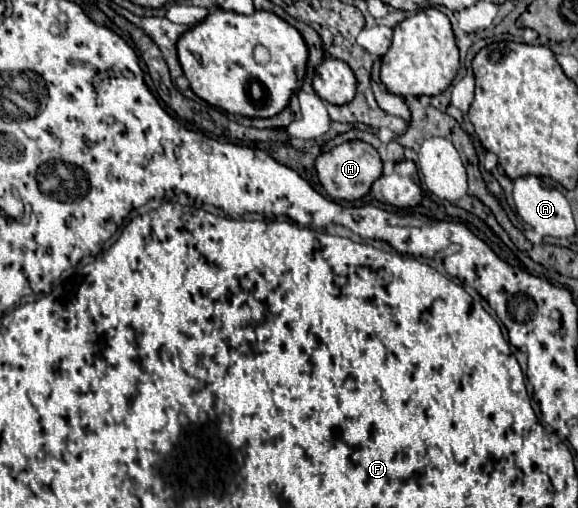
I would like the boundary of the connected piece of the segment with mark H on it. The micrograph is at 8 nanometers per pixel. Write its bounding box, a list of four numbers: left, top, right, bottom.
[316,142,382,200]

